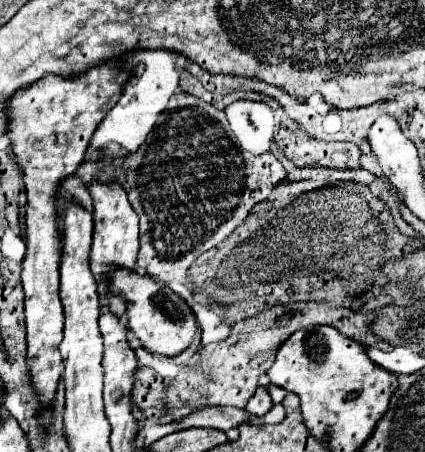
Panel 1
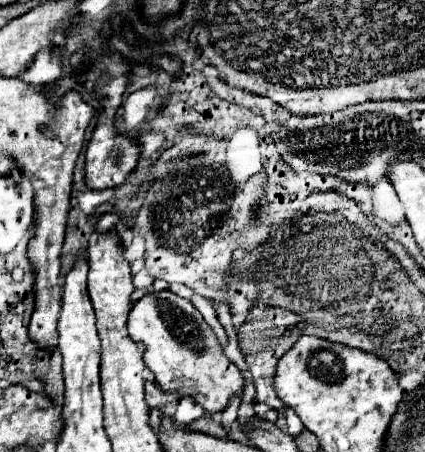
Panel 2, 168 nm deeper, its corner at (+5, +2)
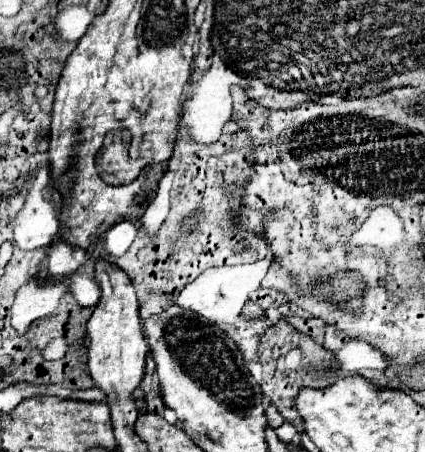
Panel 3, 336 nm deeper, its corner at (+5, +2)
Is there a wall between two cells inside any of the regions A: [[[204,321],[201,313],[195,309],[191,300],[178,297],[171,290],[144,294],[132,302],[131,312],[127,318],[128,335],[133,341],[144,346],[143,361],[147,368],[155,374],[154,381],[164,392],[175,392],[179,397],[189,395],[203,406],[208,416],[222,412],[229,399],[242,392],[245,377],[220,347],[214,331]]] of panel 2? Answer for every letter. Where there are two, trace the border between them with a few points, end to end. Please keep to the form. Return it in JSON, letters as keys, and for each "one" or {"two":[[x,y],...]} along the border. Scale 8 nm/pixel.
{"A":"one"}

